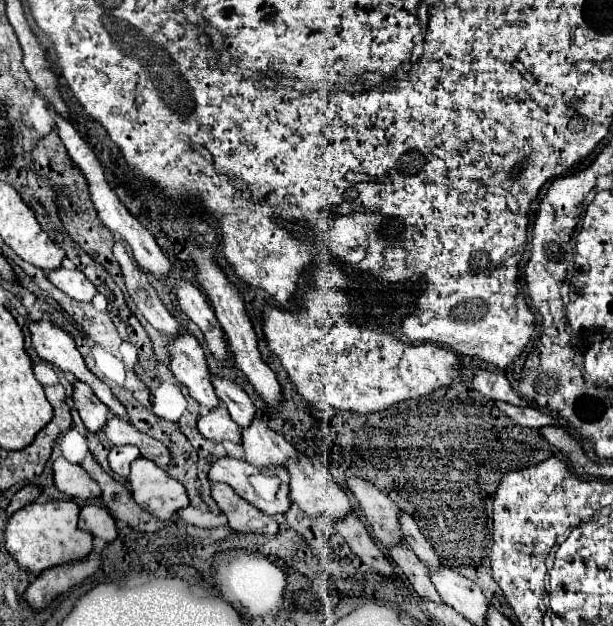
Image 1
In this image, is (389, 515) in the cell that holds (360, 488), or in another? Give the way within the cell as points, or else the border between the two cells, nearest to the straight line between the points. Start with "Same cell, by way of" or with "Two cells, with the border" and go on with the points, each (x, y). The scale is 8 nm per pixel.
Same cell, by way of (383, 513)

